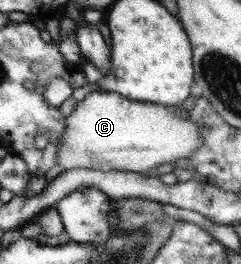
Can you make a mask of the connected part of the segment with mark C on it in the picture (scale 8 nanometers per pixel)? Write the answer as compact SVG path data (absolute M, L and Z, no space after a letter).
M92 91L76 102L71 113L65 118L65 127L59 136L55 150L55 164L60 170L73 168L89 168L102 170L118 170L124 172L146 173L150 168L158 168L160 164L173 165L178 158L187 158L203 145L201 126L196 124L186 112L180 113L174 108L128 100L118 93L110 91Z

